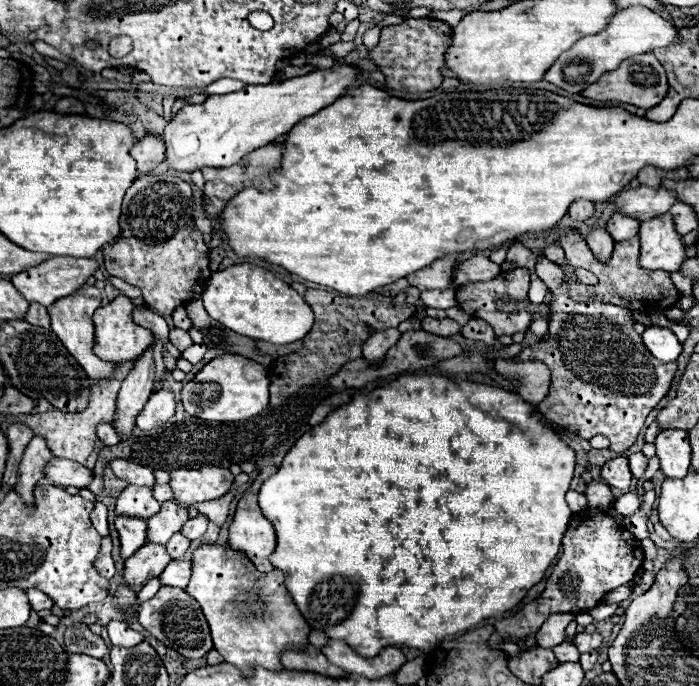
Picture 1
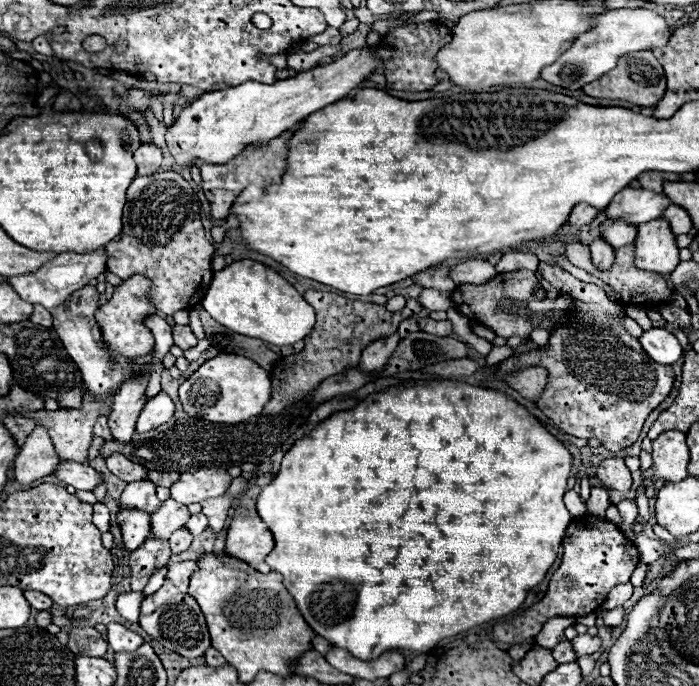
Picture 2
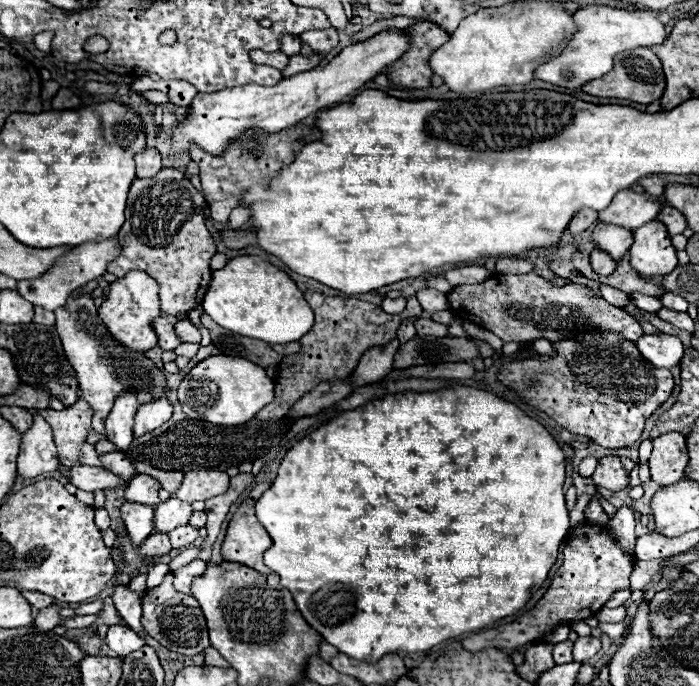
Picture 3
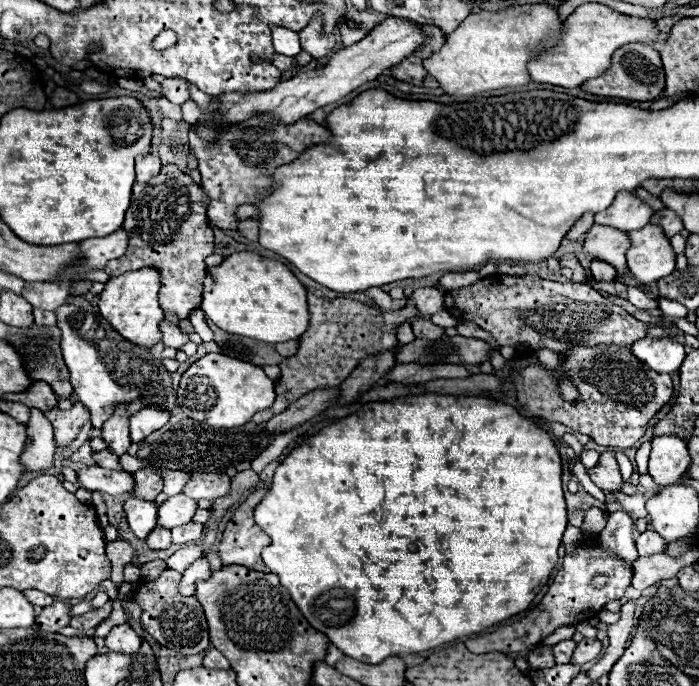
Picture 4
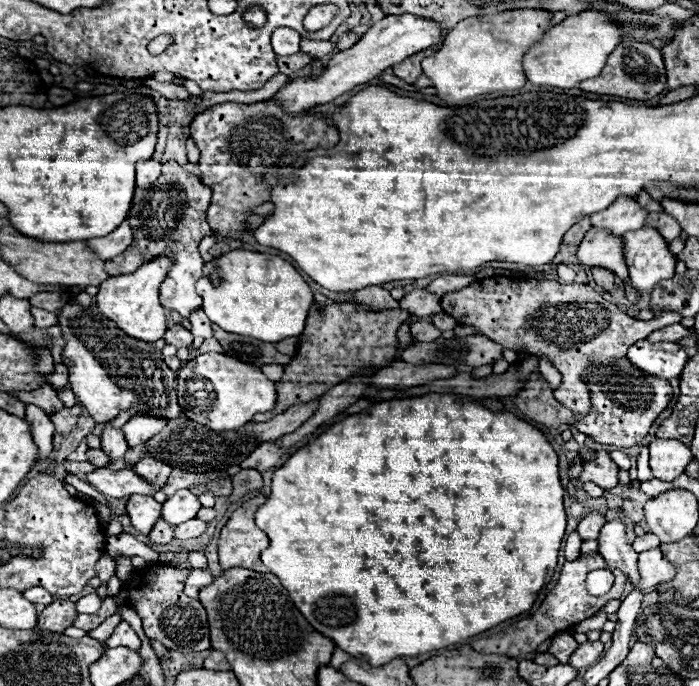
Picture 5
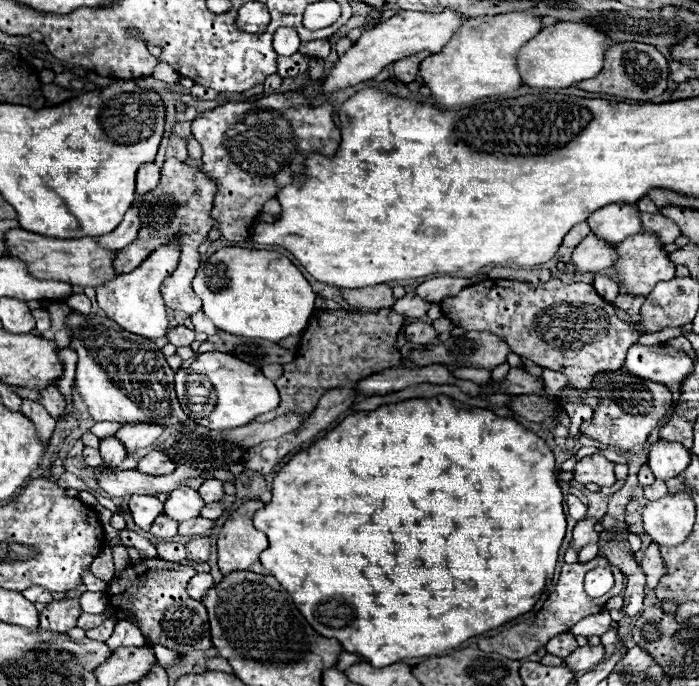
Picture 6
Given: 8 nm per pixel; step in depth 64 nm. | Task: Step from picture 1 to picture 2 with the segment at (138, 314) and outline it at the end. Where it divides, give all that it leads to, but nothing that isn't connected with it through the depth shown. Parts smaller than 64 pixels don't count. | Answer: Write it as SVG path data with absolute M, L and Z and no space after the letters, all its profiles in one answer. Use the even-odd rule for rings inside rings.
M150 314L144 318L144 324L152 330L154 338L156 338L156 346L154 346L154 358L152 358L152 376L150 376L150 384L148 384L148 392L146 397L148 399L153 398L154 394L160 392L160 376L162 376L162 358L164 354L168 354L170 346L174 346L172 342L172 328L168 326L168 322L158 316L158 314Z

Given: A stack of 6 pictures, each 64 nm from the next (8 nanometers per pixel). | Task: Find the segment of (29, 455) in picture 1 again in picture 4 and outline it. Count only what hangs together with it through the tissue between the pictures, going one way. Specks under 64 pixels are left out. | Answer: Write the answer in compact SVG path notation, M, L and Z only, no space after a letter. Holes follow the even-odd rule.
M30 410L30 422L26 426L26 450L22 452L24 472L48 470L54 464L54 434L50 422L40 410Z

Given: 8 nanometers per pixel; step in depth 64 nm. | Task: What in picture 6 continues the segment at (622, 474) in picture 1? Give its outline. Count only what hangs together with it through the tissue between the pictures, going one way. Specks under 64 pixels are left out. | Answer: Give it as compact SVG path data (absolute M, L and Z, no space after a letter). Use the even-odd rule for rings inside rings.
M602 452L586 456L578 460L574 468L574 480L580 484L598 484L598 486L614 486L614 462L606 460Z

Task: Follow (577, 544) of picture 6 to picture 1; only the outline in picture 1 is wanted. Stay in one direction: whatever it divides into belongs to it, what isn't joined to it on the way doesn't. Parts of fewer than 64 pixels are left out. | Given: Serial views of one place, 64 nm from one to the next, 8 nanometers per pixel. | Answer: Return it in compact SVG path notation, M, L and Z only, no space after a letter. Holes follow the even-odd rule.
M590 480L586 484L586 498L590 508L602 508L602 510L608 510L614 502L614 494L610 492L610 486L600 480Z

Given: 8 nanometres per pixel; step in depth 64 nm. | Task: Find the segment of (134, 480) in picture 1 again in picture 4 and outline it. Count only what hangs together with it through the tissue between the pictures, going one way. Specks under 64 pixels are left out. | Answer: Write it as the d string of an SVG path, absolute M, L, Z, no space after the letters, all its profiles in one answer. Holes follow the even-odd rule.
M108 450L104 452L94 452L94 460L98 466L102 468L110 468L110 470L116 470L116 472L124 472L124 468L120 466L120 458Z

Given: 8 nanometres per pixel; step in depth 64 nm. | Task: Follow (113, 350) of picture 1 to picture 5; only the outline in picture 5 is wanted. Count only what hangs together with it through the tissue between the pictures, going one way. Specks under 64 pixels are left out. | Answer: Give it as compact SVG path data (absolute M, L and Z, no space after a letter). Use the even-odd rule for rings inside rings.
M160 256L160 258L140 266L132 274L120 274L120 276L108 278L106 282L100 284L100 292L96 294L100 312L106 318L114 320L116 326L124 334L128 334L128 336L132 336L136 340L152 344L152 342L164 338L164 332L166 332L166 310L160 306L158 288L162 284L164 274L168 272L168 268L170 268L170 260Z

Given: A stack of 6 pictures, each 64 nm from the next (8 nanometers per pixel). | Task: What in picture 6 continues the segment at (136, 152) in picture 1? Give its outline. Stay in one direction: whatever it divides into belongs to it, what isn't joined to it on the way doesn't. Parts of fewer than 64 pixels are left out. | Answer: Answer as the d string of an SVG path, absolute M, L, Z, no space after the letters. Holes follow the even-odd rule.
M146 162L138 168L138 176L136 176L136 192L144 194L156 188L160 180L160 166L154 162Z

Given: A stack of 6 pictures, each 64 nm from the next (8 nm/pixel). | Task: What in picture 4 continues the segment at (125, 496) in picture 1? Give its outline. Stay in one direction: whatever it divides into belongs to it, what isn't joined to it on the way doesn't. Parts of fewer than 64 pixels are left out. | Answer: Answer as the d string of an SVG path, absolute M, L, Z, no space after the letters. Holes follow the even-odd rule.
M144 468L134 472L132 476L134 476L134 492L130 494L140 500L156 502L156 496L162 492L162 484L164 484L160 476L160 468Z

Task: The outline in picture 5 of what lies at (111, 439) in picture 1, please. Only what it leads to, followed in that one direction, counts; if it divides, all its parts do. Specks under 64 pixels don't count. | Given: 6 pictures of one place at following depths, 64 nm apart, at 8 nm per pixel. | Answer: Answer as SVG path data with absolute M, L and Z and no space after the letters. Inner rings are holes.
M68 302L58 314L58 322L66 340L62 352L72 362L72 392L76 400L86 406L96 424L110 422L128 408L136 408L138 412L148 412L152 416L162 416L166 420L180 414L176 400L176 372L164 364L162 356L154 350L152 344L132 340L112 320L92 308L82 308L80 304Z

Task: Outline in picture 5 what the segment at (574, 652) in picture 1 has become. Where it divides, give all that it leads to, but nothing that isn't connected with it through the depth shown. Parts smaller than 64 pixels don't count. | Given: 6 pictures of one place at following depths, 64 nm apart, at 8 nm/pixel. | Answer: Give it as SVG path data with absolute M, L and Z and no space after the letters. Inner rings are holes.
M558 634L558 636L554 638L554 642L552 642L552 646L548 648L548 652L554 654L554 656L560 660L560 664L566 664L568 658L570 658L570 654L572 654L576 648L578 648L578 642L576 642L570 634Z

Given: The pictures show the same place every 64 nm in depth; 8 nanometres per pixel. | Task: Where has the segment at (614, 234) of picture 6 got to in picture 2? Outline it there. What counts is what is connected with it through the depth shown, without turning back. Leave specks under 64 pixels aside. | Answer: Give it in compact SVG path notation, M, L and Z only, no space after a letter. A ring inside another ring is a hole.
M624 188L622 192L618 192L618 196L614 196L614 200L610 202L610 206L606 208L608 218L612 220L626 220L634 226L656 220L662 216L662 212L672 204L672 200L668 196L664 196L664 192L656 194L650 190L634 190L634 188Z

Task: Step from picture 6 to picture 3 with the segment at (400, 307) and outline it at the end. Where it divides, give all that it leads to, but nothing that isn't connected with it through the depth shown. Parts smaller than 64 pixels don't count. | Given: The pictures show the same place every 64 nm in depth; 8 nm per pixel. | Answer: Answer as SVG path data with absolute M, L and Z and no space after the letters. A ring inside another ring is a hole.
M424 288L424 290L420 290L418 294L416 294L416 298L420 300L420 304L422 304L422 308L426 310L426 312L440 312L440 310L450 310L450 304L448 304L448 298L446 298L446 294L442 294L442 292L438 292L438 290L434 290L434 288Z

